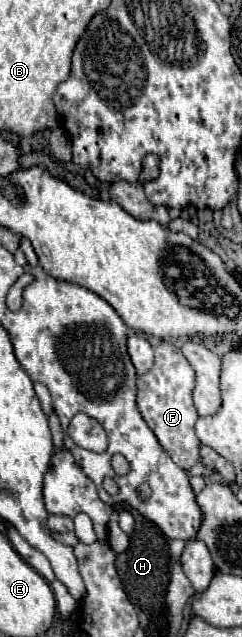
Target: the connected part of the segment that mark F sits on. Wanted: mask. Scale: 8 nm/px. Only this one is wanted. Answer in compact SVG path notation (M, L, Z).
M160 341L158 345L154 345L154 367L148 373L138 375L136 379L138 387L136 405L142 419L154 431L162 449L184 471L200 463L200 439L194 433L194 423L198 419L192 401L194 385L196 385L196 373L192 373L192 365L188 365L188 359L170 341Z

